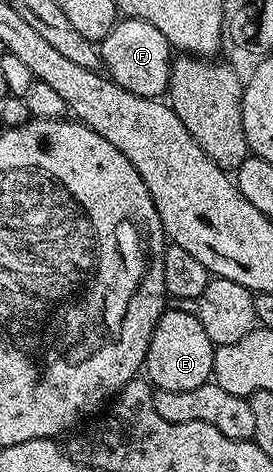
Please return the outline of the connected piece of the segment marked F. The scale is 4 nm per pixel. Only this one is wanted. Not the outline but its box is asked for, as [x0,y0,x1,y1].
[97,17,173,99]

